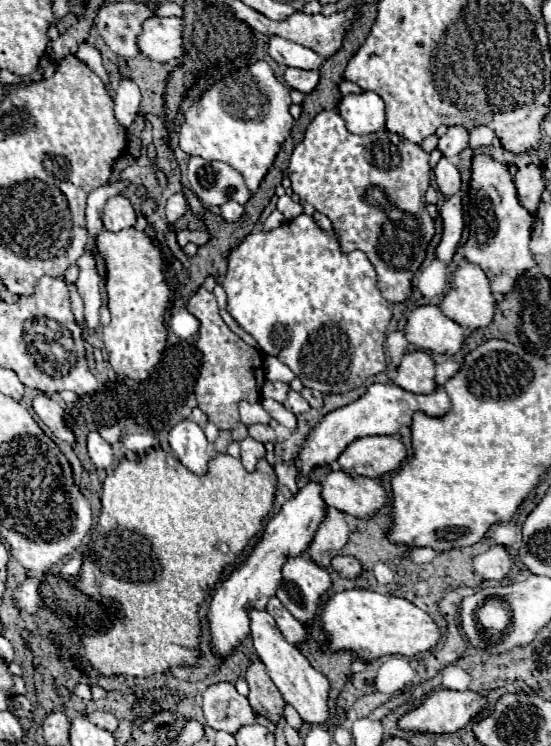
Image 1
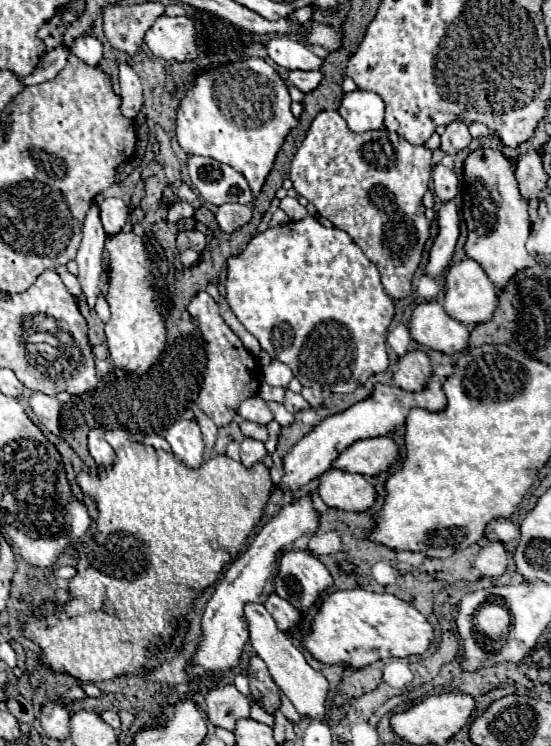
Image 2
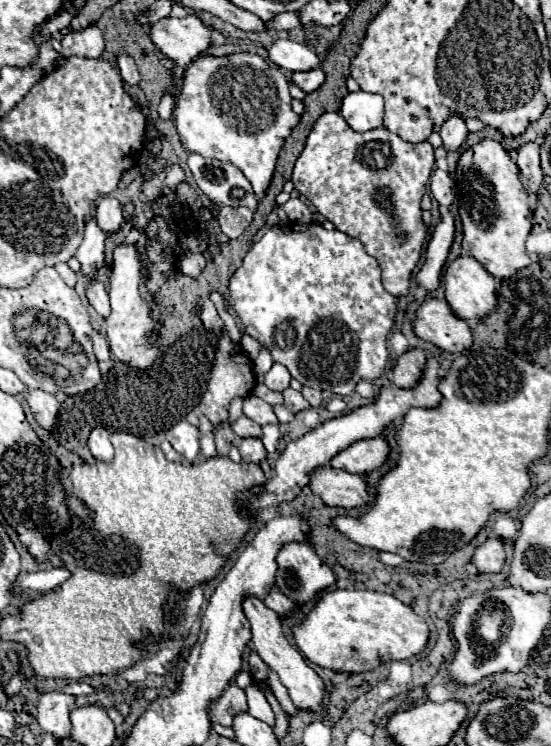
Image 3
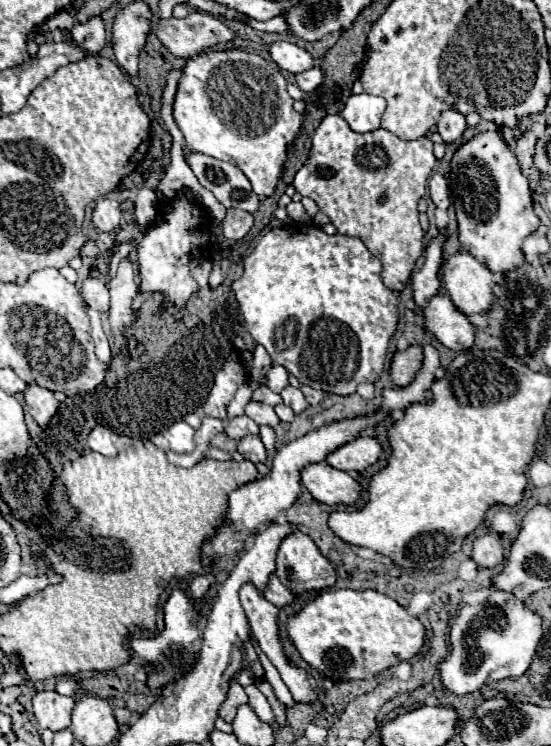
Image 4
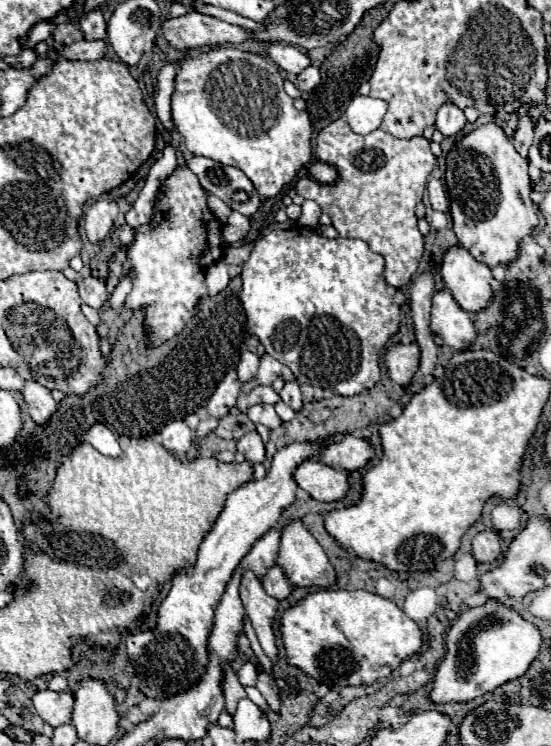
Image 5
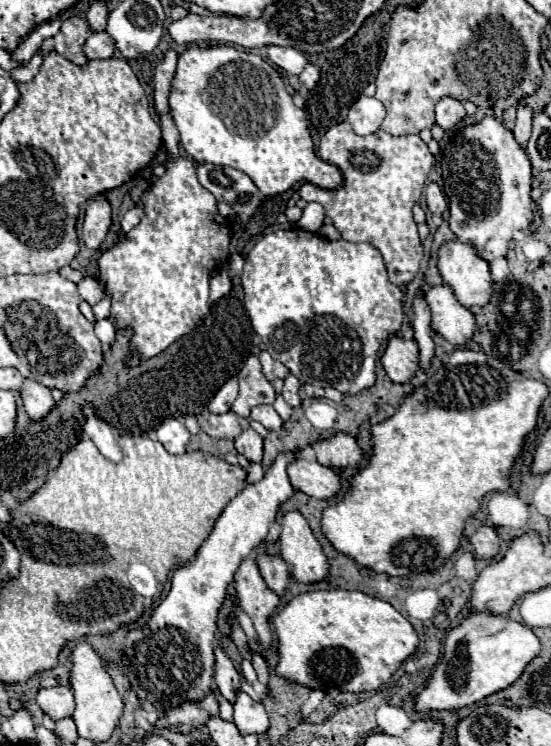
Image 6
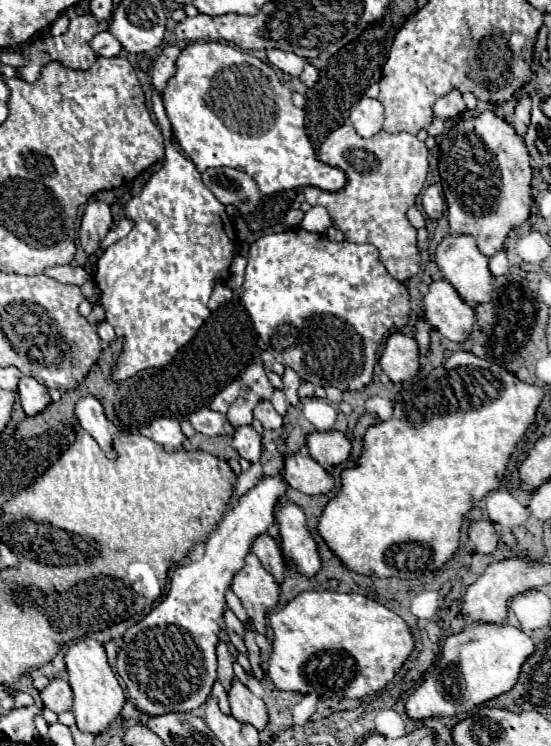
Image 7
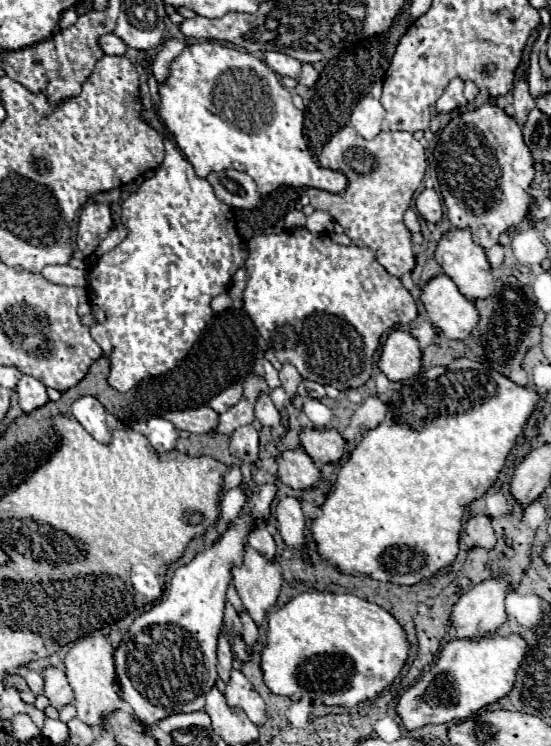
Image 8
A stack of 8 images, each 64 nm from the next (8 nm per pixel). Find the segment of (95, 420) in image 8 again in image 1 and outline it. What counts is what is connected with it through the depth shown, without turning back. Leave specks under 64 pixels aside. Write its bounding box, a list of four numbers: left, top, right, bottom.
[88,430,114,468]

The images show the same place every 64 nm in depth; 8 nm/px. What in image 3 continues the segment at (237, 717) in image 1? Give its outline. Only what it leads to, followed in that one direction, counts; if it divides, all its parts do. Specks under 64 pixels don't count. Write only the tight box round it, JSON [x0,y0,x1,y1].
[210,682,248,726]

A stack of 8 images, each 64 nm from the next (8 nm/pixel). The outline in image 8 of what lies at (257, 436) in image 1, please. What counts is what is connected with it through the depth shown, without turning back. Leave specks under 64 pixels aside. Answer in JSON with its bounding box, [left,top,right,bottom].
[162,406,218,434]

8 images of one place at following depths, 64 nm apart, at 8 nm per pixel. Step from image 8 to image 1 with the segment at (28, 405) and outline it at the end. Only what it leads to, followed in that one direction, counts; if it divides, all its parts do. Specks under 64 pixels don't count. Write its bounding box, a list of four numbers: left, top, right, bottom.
[32,394,74,444]

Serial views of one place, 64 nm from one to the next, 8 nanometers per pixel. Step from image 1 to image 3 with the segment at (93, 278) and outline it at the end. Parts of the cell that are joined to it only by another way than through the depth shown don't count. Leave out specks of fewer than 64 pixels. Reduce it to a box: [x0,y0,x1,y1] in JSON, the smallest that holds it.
[76,218,104,280]

